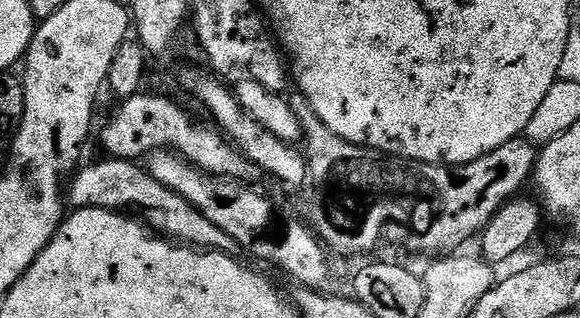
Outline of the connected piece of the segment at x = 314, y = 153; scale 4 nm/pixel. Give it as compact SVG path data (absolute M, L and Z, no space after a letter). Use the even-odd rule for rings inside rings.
M294 93L294 96L289 96L288 99L292 113L296 115L302 130L302 143L304 144L304 154L306 157L306 174L309 182L314 182L314 192L310 195L310 200L306 203L306 215L304 214L304 222L319 240L331 252L335 251L338 255L358 255L361 251L370 251L374 247L374 243L378 243L383 239L386 243L391 243L394 247L403 247L406 251L411 251L414 255L430 255L433 251L436 253L450 253L461 243L466 243L470 238L481 236L482 230L492 221L492 217L498 212L505 203L510 202L519 194L518 191L522 185L531 178L534 172L534 161L536 158L535 144L527 143L525 138L519 137L510 139L504 145L500 145L500 149L492 149L484 157L480 157L471 163L462 163L459 167L447 167L440 163L421 163L415 159L398 159L394 155L385 155L383 151L377 151L371 147L361 147L355 143L344 141L340 137L336 137L332 133L332 129L328 129L328 125L324 125L324 121L320 121L320 117L316 117L316 113L312 109L312 105L308 105L308 101L301 93Z

